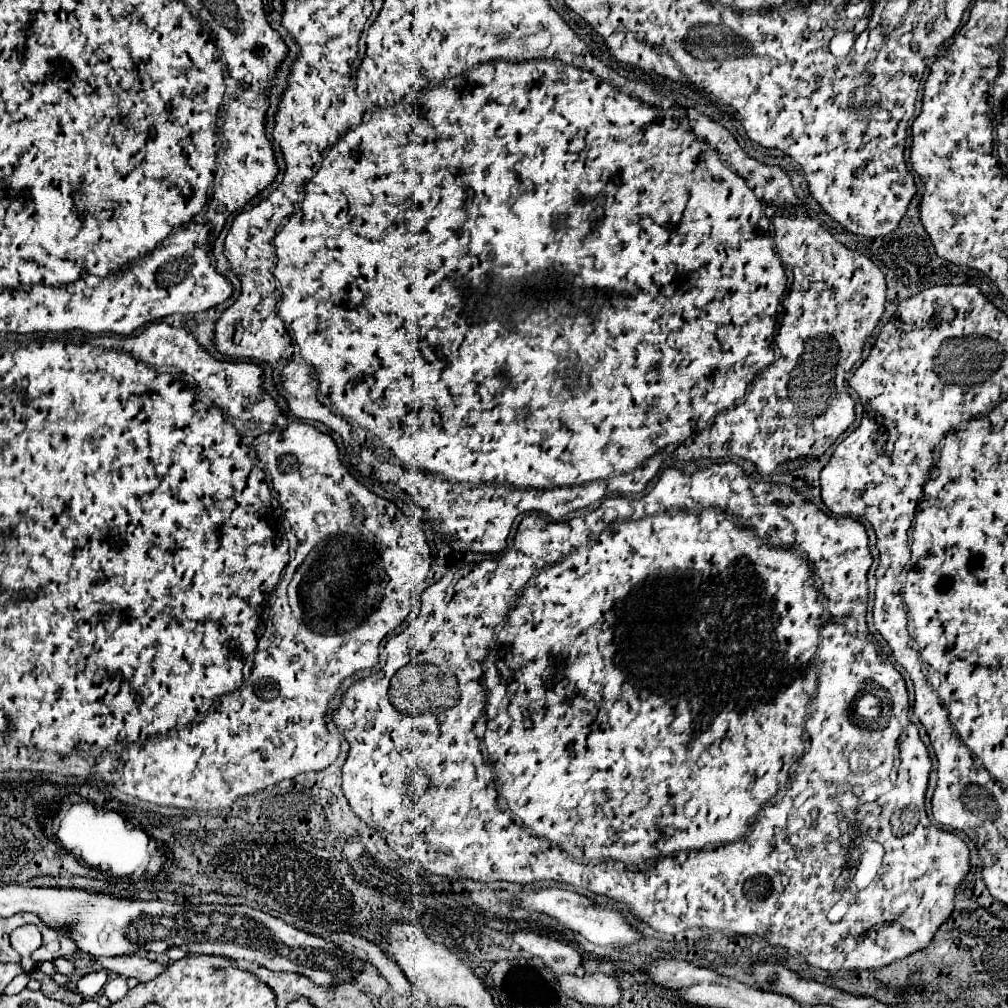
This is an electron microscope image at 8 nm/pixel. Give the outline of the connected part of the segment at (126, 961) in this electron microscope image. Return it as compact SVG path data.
M117 955L117 957L109 957L109 959L91 957L91 963L97 965L99 969L113 971L117 975L137 977L141 983L153 979L155 975L159 975L163 971L163 965L159 965L157 961L151 961L147 957L139 957L139 955Z

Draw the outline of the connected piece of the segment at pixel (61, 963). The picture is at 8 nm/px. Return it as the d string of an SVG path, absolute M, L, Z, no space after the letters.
M65 957L55 959L53 965L55 965L55 969L57 969L61 975L67 975L67 977L75 975L75 965L73 965L73 961L69 961L69 959L65 959Z

